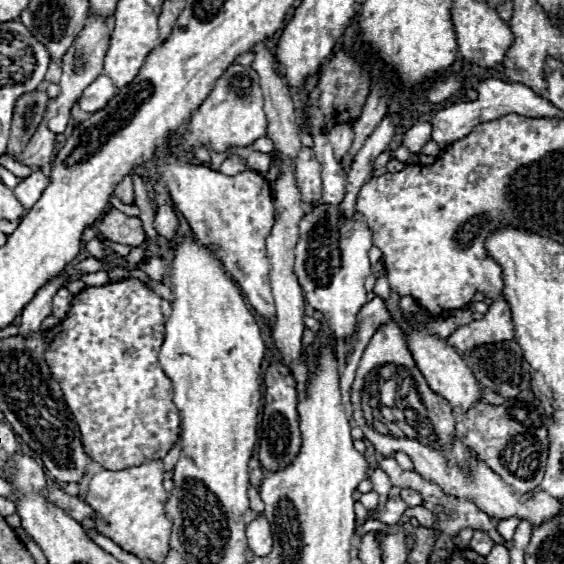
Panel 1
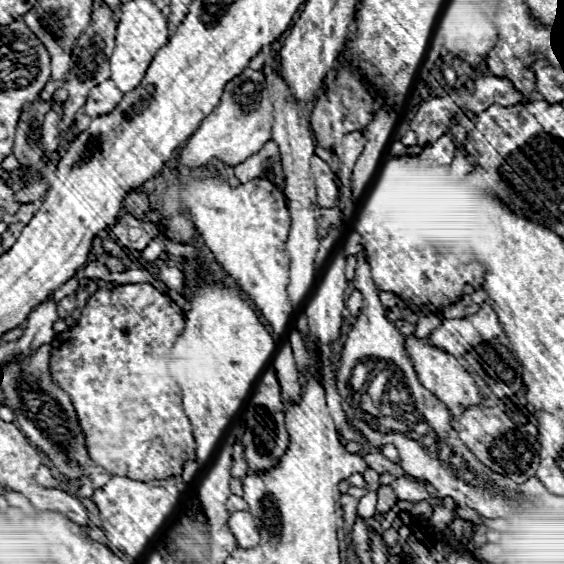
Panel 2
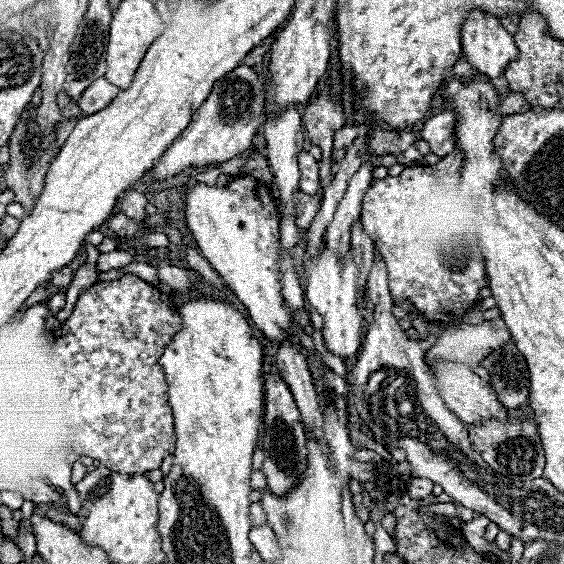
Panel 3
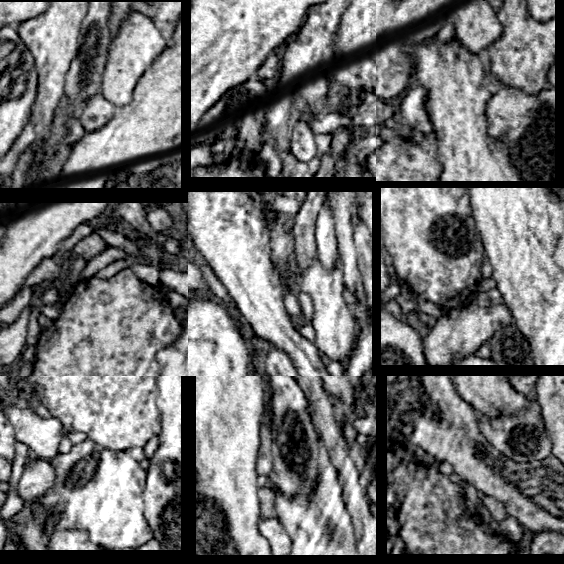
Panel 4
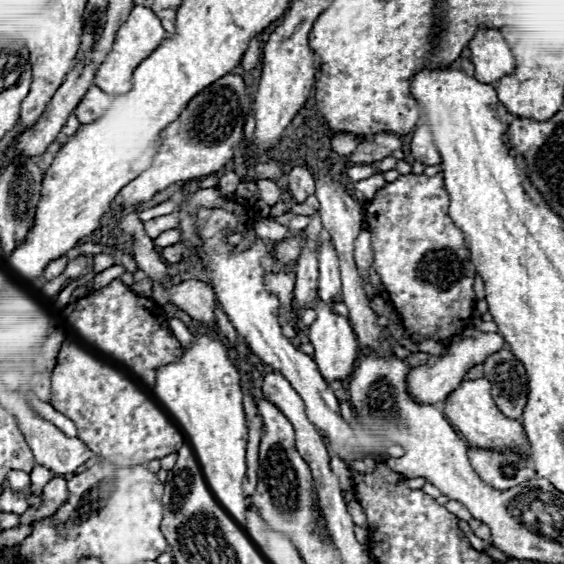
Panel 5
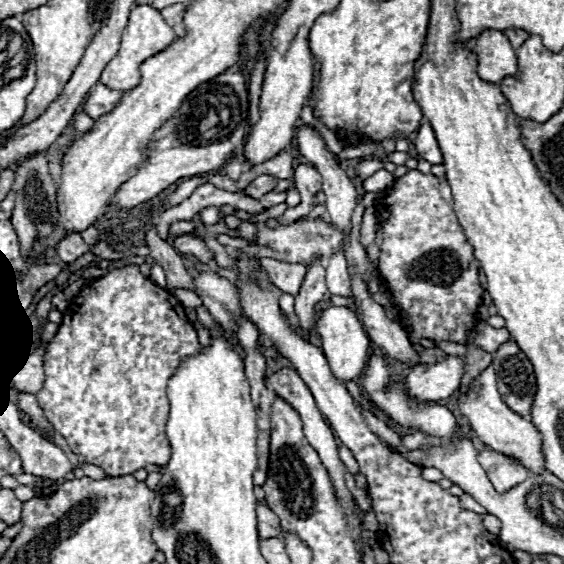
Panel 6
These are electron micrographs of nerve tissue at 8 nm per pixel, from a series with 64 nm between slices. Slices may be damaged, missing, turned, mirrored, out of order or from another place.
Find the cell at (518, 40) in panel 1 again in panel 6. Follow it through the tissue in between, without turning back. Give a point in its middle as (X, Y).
(538, 91)

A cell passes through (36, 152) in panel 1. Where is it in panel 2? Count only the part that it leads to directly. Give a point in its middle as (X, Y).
(50, 137)

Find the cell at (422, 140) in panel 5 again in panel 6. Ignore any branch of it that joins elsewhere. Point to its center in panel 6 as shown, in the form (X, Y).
(427, 146)

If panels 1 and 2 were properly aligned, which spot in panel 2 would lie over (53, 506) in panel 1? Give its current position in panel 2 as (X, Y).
(66, 513)

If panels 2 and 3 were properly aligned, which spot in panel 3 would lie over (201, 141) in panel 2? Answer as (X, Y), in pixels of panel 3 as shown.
(191, 136)

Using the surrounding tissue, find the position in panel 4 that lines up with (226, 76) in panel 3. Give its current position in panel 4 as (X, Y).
(238, 87)

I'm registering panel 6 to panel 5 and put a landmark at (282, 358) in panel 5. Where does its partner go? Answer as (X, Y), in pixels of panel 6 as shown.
(293, 348)

